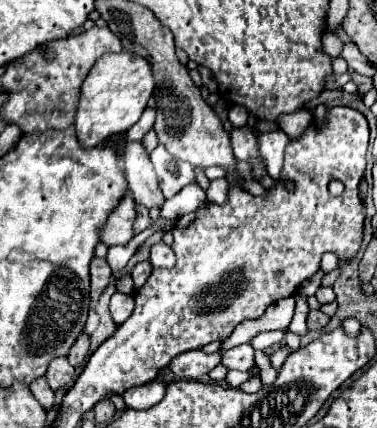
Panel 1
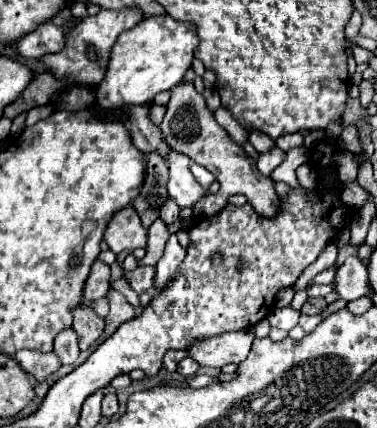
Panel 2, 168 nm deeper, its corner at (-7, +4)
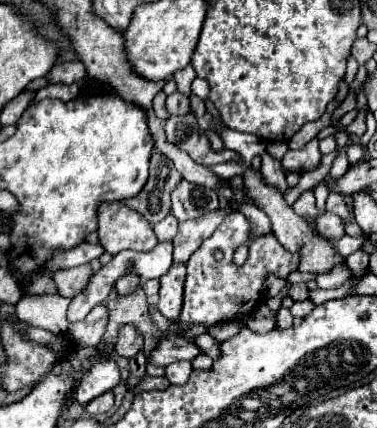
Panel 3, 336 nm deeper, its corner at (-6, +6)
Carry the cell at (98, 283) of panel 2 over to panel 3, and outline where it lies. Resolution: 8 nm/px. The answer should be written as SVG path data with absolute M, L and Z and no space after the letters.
M81 264L75 268L67 268L67 270L57 270L53 274L57 294L61 294L65 298L73 298L75 294L79 294L87 286L91 274L93 274L93 270L89 264Z

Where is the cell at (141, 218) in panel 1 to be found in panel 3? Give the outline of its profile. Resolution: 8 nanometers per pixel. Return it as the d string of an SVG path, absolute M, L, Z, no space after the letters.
M153 154L149 180L135 198L127 198L125 204L143 214L151 224L161 222L171 212L171 190L179 184L181 174L171 166L163 154Z

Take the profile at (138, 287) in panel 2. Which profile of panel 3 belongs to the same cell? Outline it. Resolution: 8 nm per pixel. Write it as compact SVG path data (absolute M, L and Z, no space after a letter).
M125 274L115 282L115 290L119 296L127 296L131 294L135 288L139 286L139 278L135 274Z

